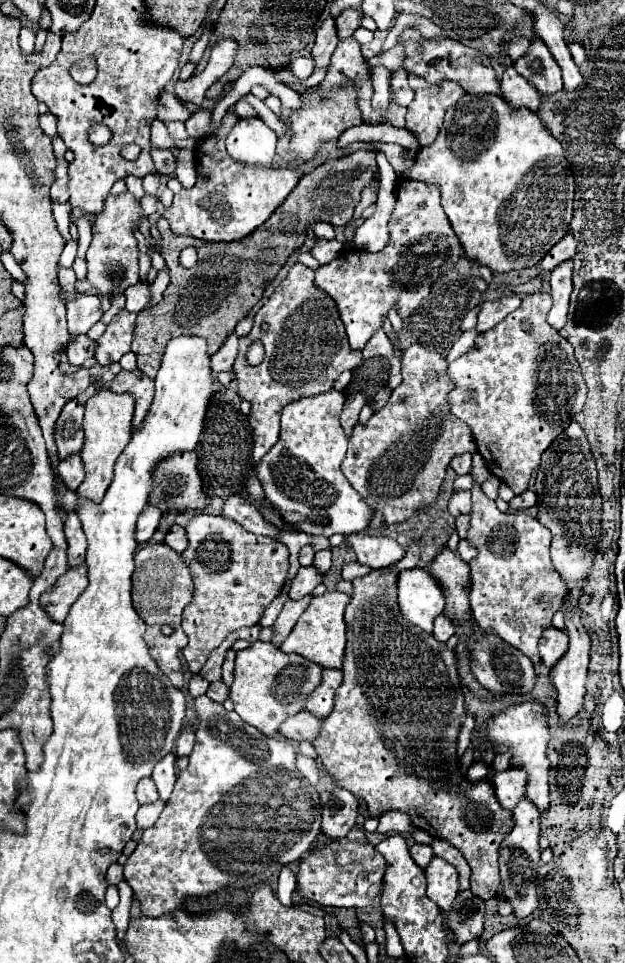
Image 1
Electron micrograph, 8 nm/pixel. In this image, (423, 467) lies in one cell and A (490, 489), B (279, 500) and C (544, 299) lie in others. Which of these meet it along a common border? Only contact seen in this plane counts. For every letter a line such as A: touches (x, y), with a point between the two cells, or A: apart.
A: apart
B: touches (349, 481)
C: touches (451, 412)

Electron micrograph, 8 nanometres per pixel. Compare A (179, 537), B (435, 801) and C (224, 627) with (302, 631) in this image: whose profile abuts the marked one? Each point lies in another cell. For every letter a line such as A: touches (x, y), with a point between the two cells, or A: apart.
A: apart
B: touches (346, 631)
C: apart

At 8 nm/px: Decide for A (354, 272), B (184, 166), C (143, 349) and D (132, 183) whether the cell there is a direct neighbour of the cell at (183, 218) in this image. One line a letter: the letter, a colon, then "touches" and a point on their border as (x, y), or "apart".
A: apart
B: touches (196, 170)
C: touches (233, 240)
D: apart

